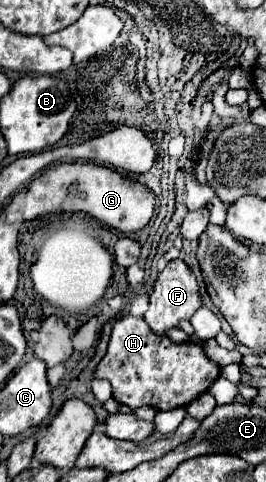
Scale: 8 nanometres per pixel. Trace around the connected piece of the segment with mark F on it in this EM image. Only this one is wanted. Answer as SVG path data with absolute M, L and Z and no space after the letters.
M175 259L175 261L169 261L167 267L157 277L157 283L155 283L151 301L149 301L149 309L145 313L145 321L155 333L165 333L165 329L169 327L179 327L181 319L191 319L191 315L199 307L201 307L199 285L191 269L187 267L187 263L183 259Z

